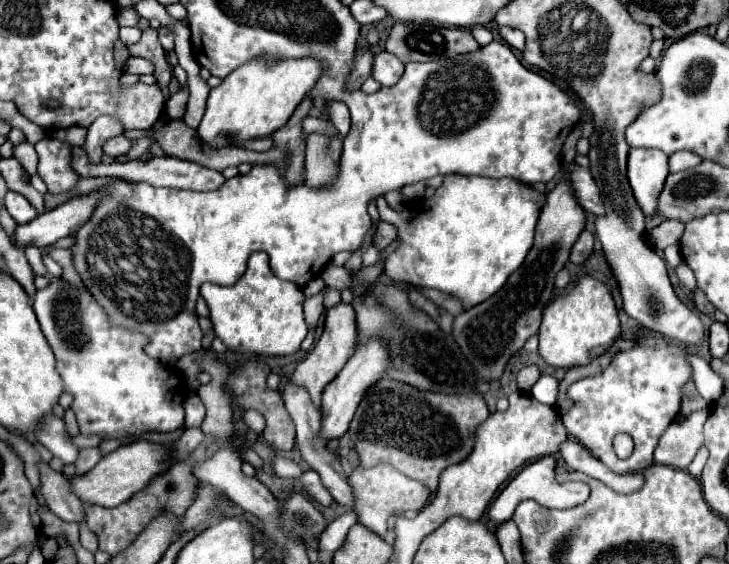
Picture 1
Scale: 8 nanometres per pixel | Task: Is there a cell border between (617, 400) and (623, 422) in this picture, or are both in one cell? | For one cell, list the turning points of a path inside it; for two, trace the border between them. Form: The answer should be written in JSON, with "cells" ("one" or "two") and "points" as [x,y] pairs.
{"cells":"one","points":[[625,414]]}

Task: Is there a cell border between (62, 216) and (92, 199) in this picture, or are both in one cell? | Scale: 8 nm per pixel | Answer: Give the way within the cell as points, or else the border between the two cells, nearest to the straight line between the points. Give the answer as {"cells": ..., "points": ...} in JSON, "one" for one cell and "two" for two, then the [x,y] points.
{"cells":"one","points":[[77,212]]}

